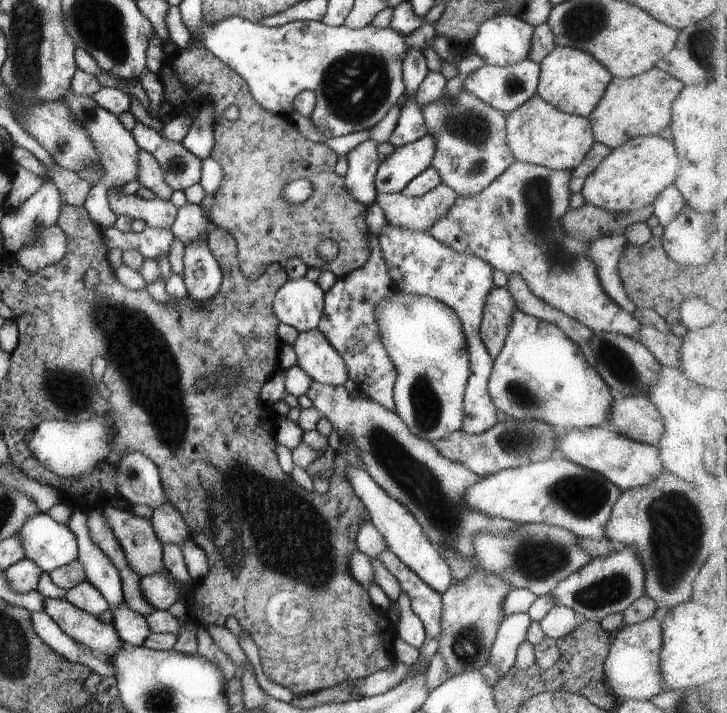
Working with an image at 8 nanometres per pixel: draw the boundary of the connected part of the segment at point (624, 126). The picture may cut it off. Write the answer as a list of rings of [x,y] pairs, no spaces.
[[[657,67],[632,77],[612,77],[599,102],[587,116],[594,142],[614,149],[633,137],[657,135],[669,124],[671,102],[683,86],[680,80]]]

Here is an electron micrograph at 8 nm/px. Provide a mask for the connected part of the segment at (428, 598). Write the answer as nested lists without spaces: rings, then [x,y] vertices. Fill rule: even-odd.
[[[383,550],[377,558],[381,564],[389,571],[389,574],[393,575],[393,578],[397,580],[401,587],[401,592],[409,598],[411,610],[415,613],[415,616],[422,622],[424,628],[423,644],[419,646],[419,660],[416,660],[411,666],[406,667],[406,676],[413,674],[415,670],[421,670],[423,666],[427,666],[431,656],[435,654],[438,647],[438,640],[440,635],[440,618],[441,618],[441,595],[437,594],[433,588],[429,588],[428,584],[425,584],[423,580],[419,580],[419,576],[415,576],[414,572],[411,572],[403,562],[397,558],[390,550]]]

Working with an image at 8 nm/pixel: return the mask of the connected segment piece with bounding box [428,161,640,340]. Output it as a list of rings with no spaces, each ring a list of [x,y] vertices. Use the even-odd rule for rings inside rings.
[[[513,161],[503,174],[499,174],[491,184],[479,190],[475,196],[455,197],[455,202],[447,212],[443,212],[431,226],[428,233],[439,244],[451,248],[451,252],[463,252],[477,256],[491,264],[494,270],[501,270],[506,275],[519,274],[529,288],[529,292],[549,304],[553,310],[563,312],[573,320],[580,322],[591,332],[608,332],[617,336],[627,336],[637,340],[640,324],[634,319],[632,313],[617,306],[603,290],[597,280],[595,264],[587,258],[589,243],[577,240],[561,228],[561,215],[569,209],[569,193],[567,184],[571,178],[571,171],[551,170],[523,161]]]

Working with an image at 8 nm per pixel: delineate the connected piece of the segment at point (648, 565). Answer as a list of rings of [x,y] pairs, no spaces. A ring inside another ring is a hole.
[[[663,472],[645,486],[621,491],[613,503],[603,536],[617,546],[633,548],[643,564],[643,594],[657,607],[673,608],[689,601],[695,575],[709,555],[703,522],[694,497],[694,485]]]

